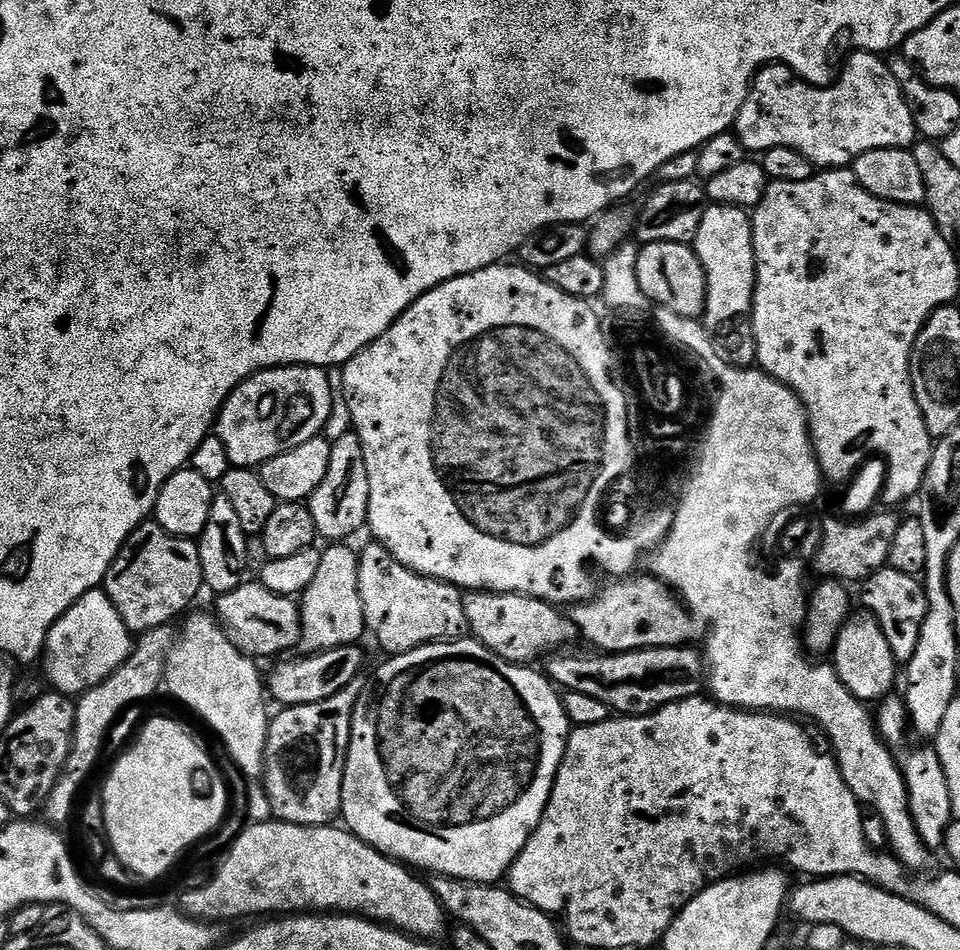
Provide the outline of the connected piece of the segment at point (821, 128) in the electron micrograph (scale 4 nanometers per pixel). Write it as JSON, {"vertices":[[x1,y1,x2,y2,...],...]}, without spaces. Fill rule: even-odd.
{"vertices":[[859,50,853,51,847,60,844,73,827,86,805,84,783,62,761,68,734,125,745,149,759,154,774,146,790,146,790,150,810,158,813,166,835,170,851,165,870,150,908,148,918,133,887,63,877,53]]}

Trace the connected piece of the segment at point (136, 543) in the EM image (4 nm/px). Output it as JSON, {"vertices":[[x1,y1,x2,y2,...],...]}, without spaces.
{"vertices":[[145,522,130,533,128,541,116,556,116,561,104,576,102,585,103,591,107,592,114,602,118,614,122,614,122,622,126,622,126,626,134,634,149,632,162,627,163,624,172,624,175,616,183,617,189,611,187,608,191,606,192,599,199,594,200,588,204,587,199,543,187,536,170,534,155,522]]}

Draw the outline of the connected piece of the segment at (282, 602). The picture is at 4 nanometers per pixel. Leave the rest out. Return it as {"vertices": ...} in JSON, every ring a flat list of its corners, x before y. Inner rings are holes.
{"vertices":[[245,582,241,584,239,588,235,588,234,591,223,593,223,595,221,595,217,600,220,600,220,601,217,602,216,609,214,609,215,615,219,617,219,619,223,621,223,623,227,625,229,629,236,628,236,632,234,631,234,639,237,645,239,645,239,647,243,649,243,651,247,652,249,656,253,658,261,658,260,656,277,655,276,657,279,657,281,654,284,654,284,653,279,654,279,652,284,652,287,650,287,648,290,648,292,646,294,648,296,645,299,645,300,643,300,610,299,610,297,601,293,599,293,597,279,596,278,594,274,594,270,590,266,590,263,584,259,582,253,582,253,584,251,584,251,582]]}

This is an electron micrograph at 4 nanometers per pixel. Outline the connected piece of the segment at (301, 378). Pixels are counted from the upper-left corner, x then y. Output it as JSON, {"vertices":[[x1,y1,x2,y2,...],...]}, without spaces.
{"vertices":[[307,366,265,368,263,372,257,372,249,380,243,380,229,394,228,400,220,409,214,432,222,438,232,465,255,469,270,458,278,458,278,454,286,454,286,450,294,450,294,446,302,446,302,442,310,442,310,438,321,435,330,418,331,409,330,382,325,369]]}

